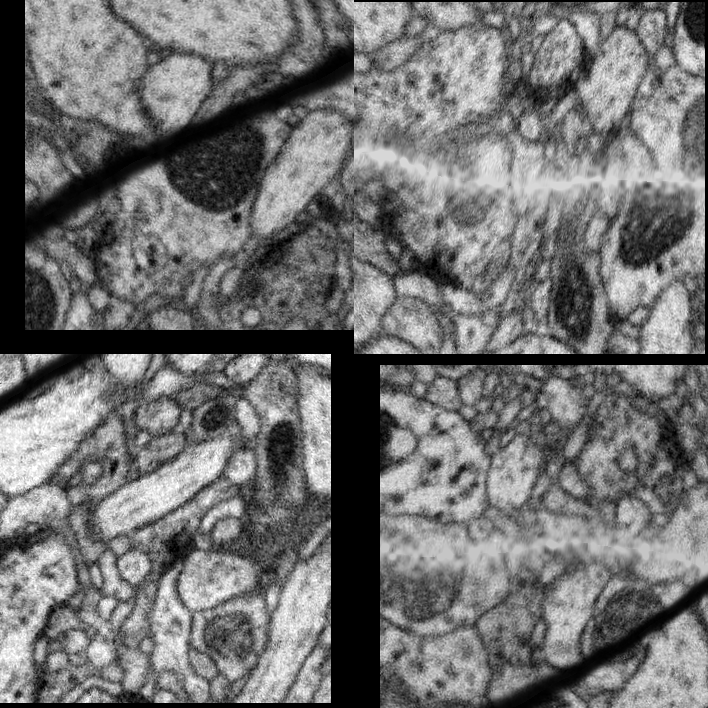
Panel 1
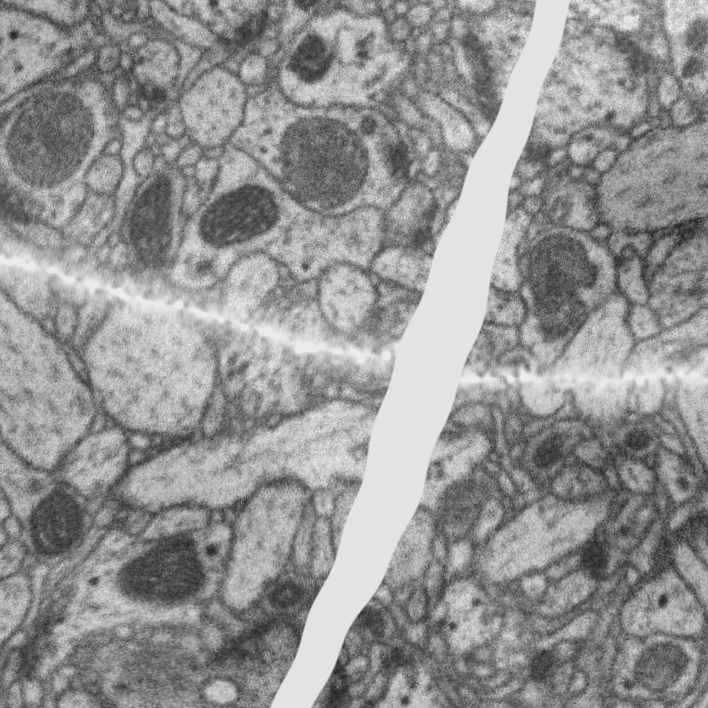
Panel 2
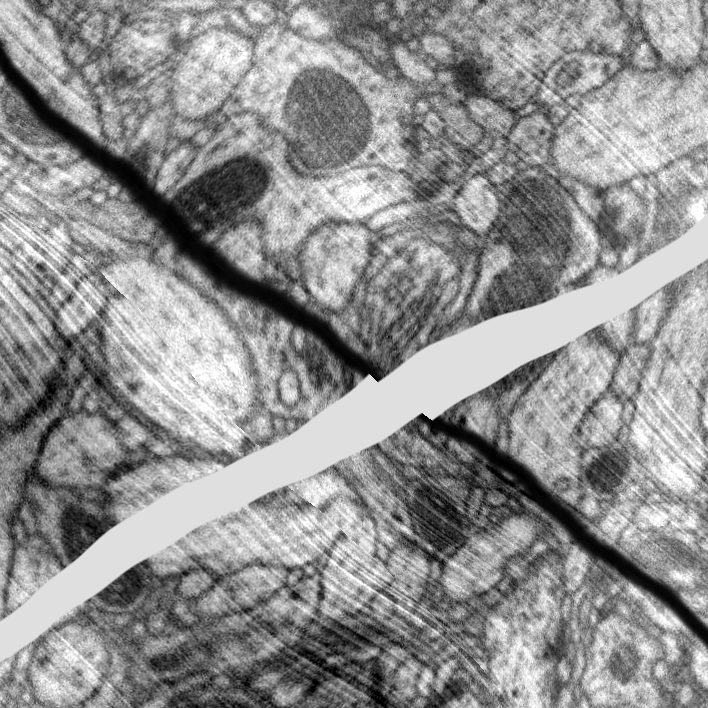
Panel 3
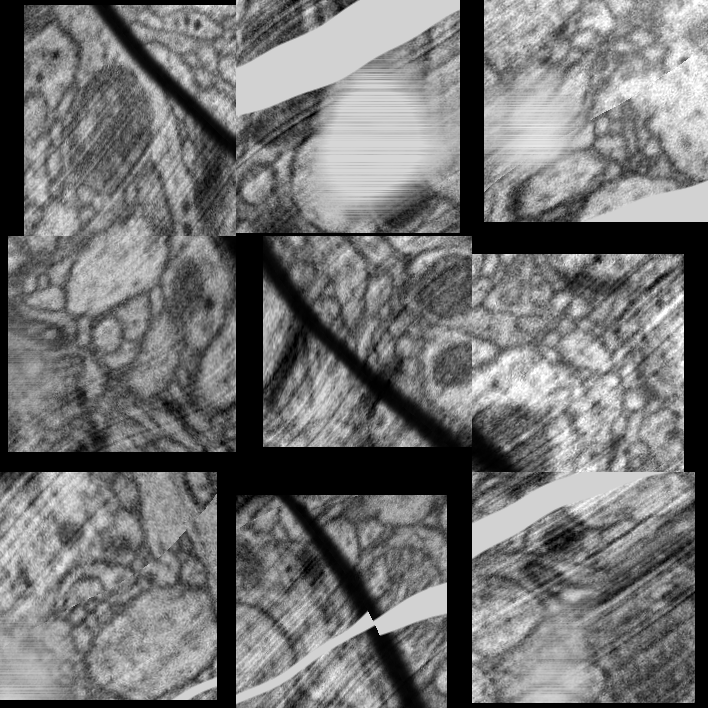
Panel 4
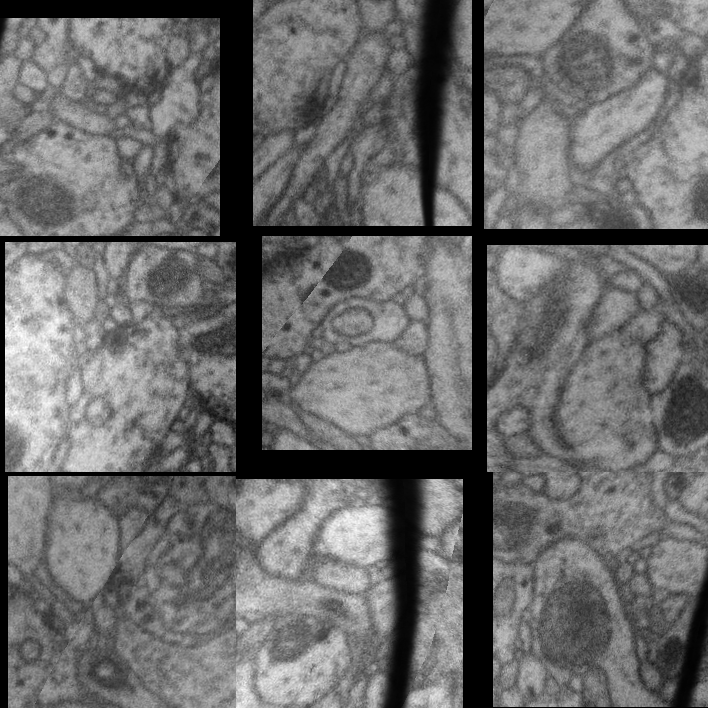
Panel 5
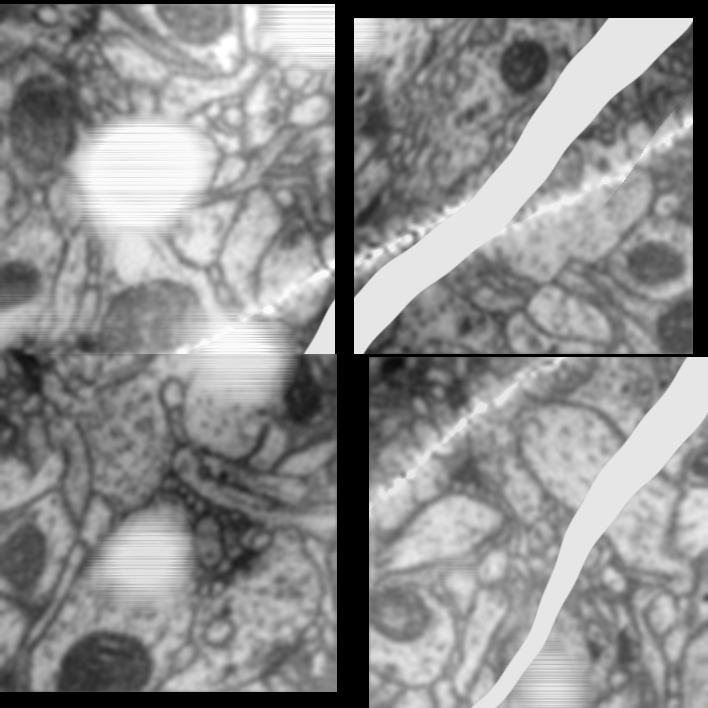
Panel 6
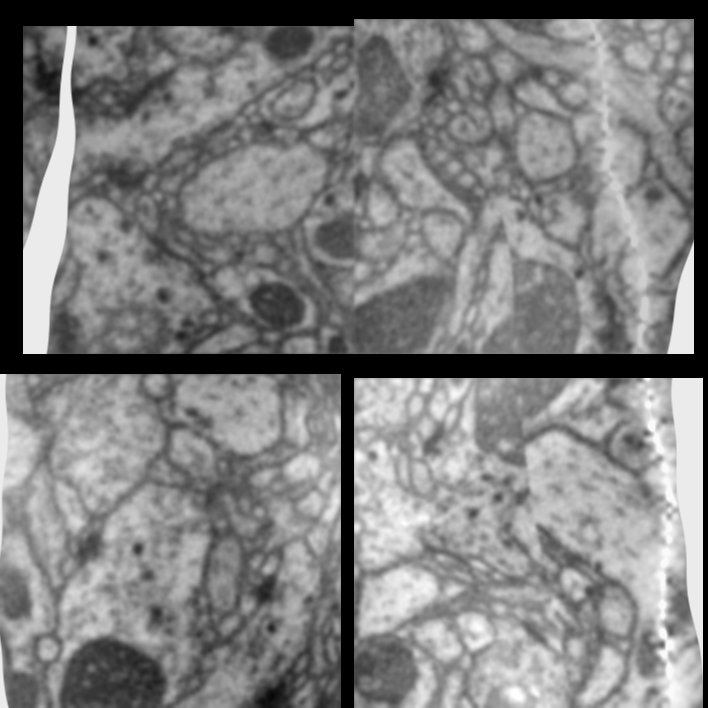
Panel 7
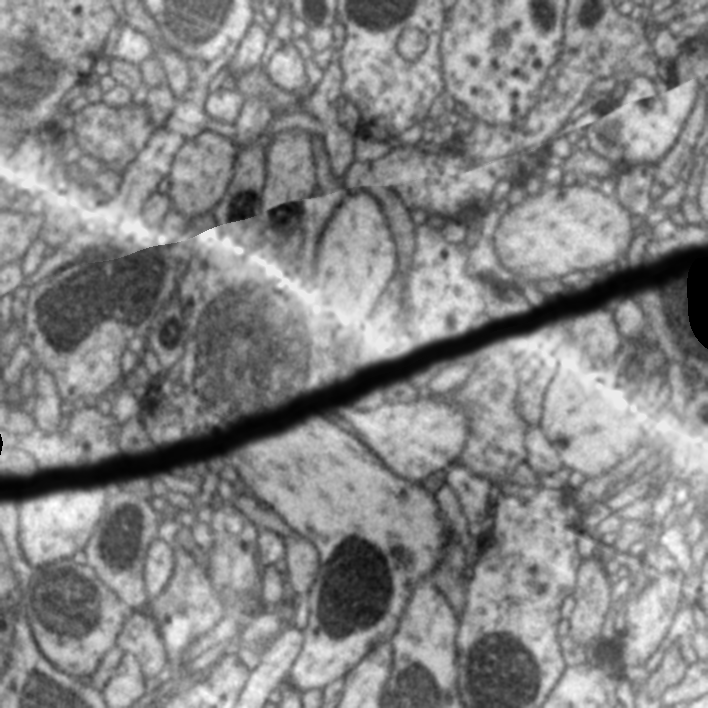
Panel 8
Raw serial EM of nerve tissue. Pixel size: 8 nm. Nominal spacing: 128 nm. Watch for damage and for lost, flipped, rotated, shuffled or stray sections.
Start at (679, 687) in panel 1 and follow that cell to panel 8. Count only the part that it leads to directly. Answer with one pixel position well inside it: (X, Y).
(589, 414)

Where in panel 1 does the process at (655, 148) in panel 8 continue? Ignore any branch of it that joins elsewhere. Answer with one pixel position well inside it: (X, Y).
(632, 515)

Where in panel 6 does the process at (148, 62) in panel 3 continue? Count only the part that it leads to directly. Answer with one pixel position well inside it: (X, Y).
(129, 60)

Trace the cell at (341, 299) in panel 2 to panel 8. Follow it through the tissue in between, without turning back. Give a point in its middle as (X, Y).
(357, 258)

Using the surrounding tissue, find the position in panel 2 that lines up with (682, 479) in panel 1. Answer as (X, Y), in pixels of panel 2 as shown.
(646, 120)

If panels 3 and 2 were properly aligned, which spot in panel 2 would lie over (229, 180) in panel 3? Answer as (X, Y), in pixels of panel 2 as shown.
(244, 205)

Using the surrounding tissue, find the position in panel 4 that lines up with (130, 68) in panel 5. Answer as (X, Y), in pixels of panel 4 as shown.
(594, 278)

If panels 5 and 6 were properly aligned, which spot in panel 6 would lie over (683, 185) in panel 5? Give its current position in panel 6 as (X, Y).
(71, 675)

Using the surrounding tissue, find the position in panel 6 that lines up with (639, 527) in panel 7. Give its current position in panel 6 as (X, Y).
(685, 533)

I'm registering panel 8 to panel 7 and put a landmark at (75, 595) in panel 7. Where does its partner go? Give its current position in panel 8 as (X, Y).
(471, 589)

